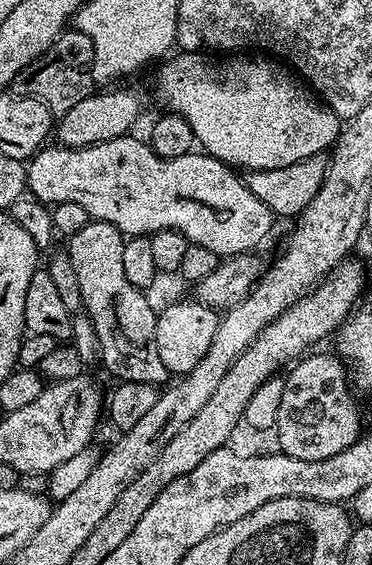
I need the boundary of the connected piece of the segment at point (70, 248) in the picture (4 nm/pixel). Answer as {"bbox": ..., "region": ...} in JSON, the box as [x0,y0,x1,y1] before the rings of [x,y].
{"bbox":[66,219,170,386],"region":[[[89,219],[83,230],[78,234],[67,237],[66,251],[70,266],[74,268],[74,275],[78,278],[78,290],[82,294],[84,309],[88,311],[90,322],[94,322],[94,330],[98,334],[100,343],[100,360],[108,367],[108,372],[120,382],[146,382],[164,386],[169,383],[170,374],[166,366],[162,366],[162,358],[158,358],[156,345],[157,309],[147,300],[145,293],[126,282],[126,273],[122,267],[122,246],[126,237],[110,222]]]}

